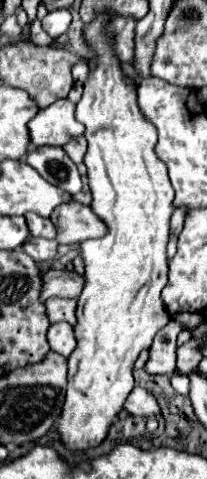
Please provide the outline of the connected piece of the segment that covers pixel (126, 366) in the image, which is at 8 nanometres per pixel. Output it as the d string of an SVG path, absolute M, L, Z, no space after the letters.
M98 17L84 29L86 39L98 55L98 67L90 71L88 81L84 83L84 95L76 107L76 119L84 123L84 137L88 141L84 163L88 167L88 183L92 191L90 207L94 215L106 223L108 233L100 239L88 239L80 243L80 255L86 267L86 285L78 299L76 311L78 325L74 329L78 347L68 357L68 391L62 407L62 417L56 427L60 443L72 451L98 447L106 439L110 425L114 423L116 415L124 409L124 403L134 389L134 361L138 359L140 351L152 345L154 335L170 321L170 313L160 293L168 281L166 245L170 215L174 211L174 189L170 185L166 165L154 153L156 129L152 129L152 125L144 121L144 115L138 109L136 85L124 81L120 61L112 55L108 47L110 35L104 31L106 21L108 17Z

